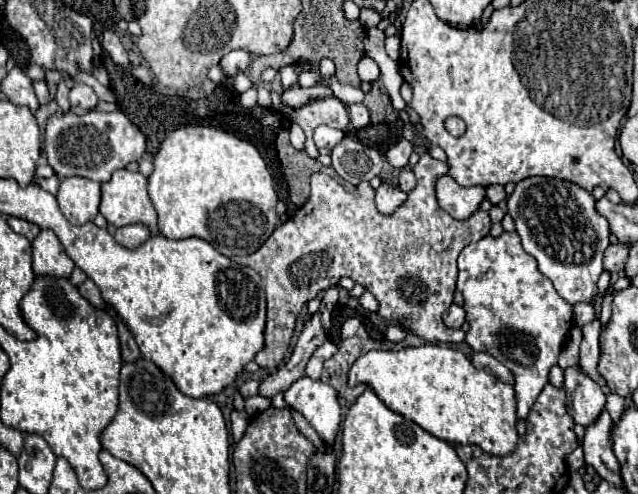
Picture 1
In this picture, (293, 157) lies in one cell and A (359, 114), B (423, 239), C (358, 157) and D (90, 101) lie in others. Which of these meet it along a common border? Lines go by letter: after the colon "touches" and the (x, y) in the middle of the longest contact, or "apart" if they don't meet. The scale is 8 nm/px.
A: apart
B: touches (333, 178)
C: touches (342, 177)
D: apart

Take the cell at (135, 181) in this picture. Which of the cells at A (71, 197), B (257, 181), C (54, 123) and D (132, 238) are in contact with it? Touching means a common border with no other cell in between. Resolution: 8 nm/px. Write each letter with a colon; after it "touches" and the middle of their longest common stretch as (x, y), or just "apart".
A: touches (100, 199)
B: touches (152, 206)
C: touches (113, 172)
D: touches (136, 222)

